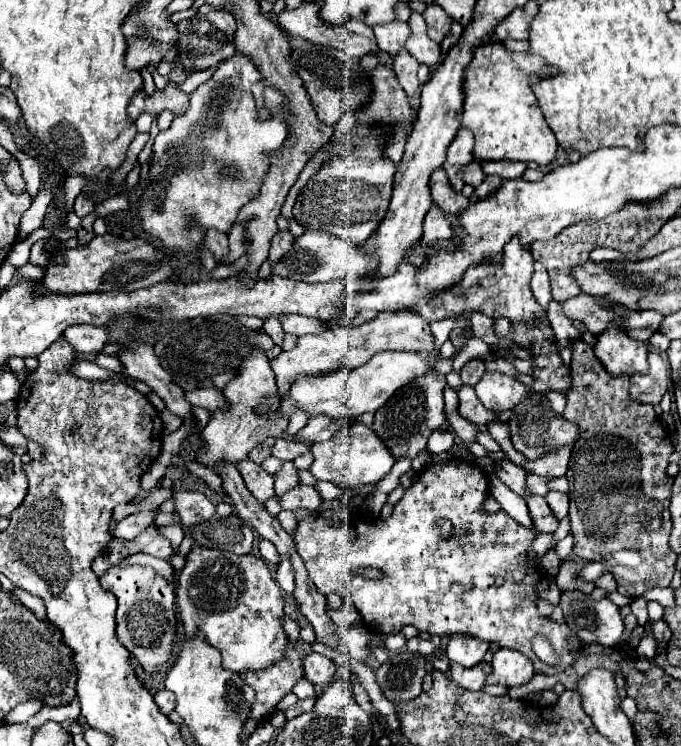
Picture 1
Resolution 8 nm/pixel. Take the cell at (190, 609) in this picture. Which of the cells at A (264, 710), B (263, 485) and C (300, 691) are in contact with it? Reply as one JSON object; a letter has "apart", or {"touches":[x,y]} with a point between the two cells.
{"A":{"touches":[267,665]},"B":"apart","C":"apart"}

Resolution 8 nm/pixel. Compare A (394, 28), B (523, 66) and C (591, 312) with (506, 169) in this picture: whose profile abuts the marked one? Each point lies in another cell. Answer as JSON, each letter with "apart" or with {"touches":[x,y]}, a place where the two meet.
{"A":"apart","B":{"touches":[504,159]},"C":"apart"}

